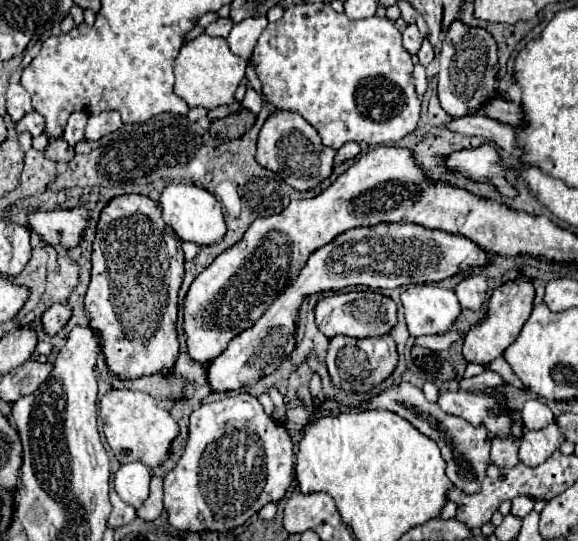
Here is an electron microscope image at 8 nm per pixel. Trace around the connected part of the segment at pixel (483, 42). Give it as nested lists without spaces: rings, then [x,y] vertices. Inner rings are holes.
[[[454,21],[448,27],[442,43],[438,71],[438,97],[446,113],[450,117],[480,113],[482,103],[496,97],[496,73],[498,73],[498,55],[494,37],[482,27],[470,27],[464,25],[462,21]]]

